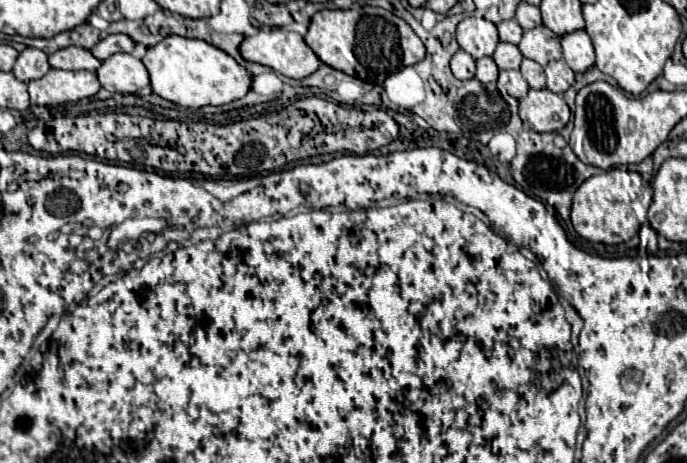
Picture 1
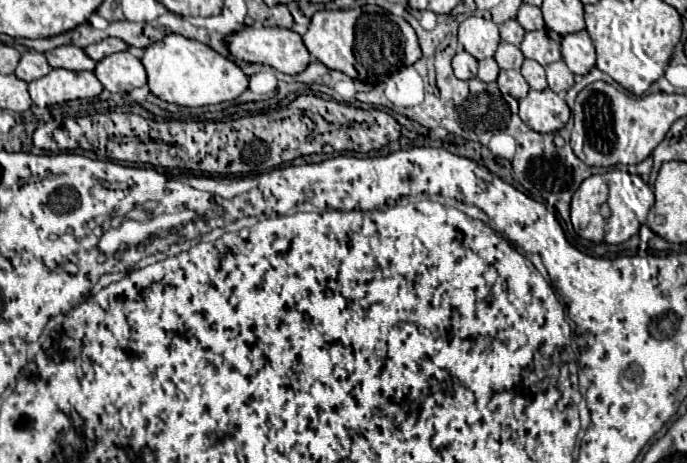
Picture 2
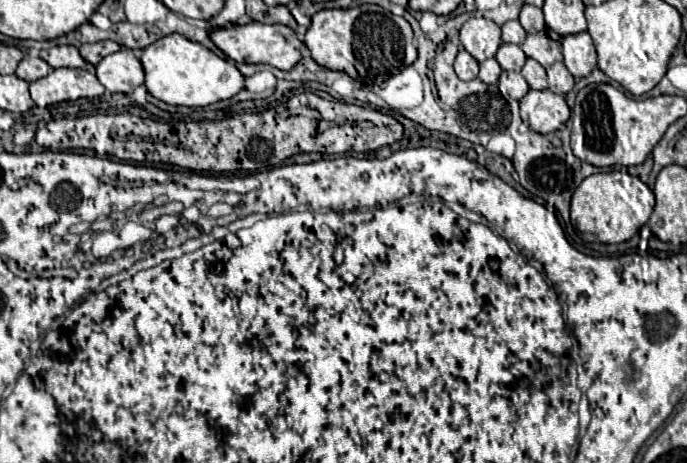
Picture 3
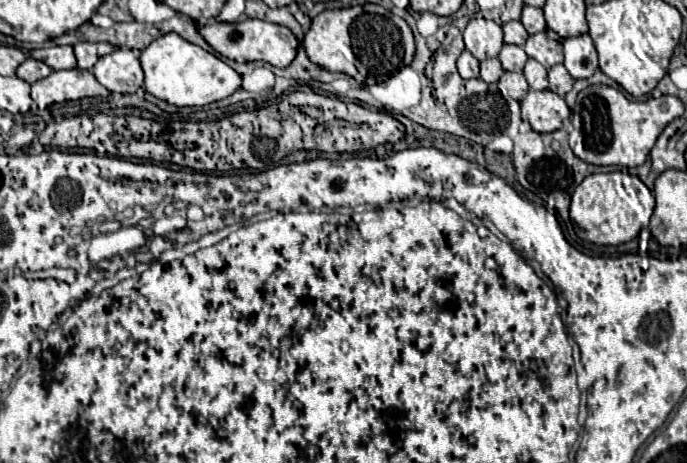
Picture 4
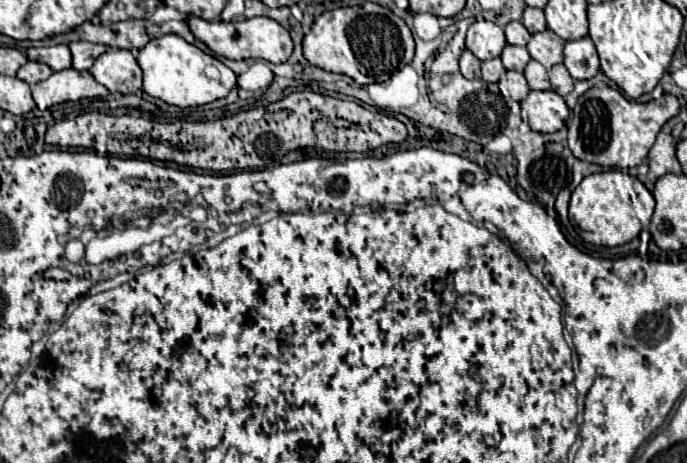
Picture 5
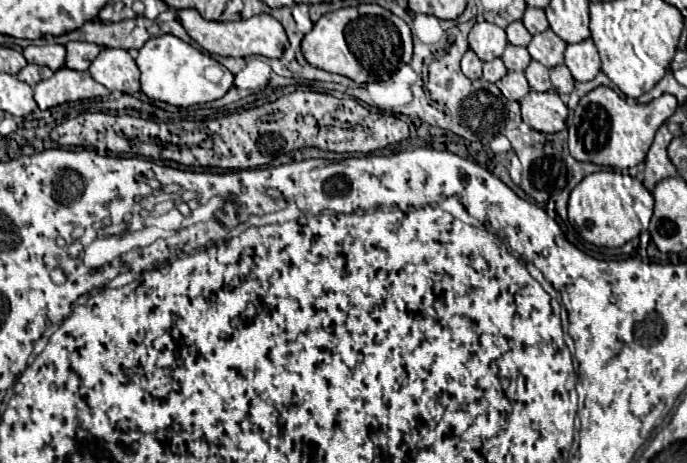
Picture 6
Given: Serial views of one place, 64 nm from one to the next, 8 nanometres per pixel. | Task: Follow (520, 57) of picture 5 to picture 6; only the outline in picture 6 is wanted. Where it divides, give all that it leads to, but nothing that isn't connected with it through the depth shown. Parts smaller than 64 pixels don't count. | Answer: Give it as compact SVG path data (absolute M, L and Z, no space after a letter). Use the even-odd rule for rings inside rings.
M508 44L504 54L502 54L502 60L506 64L508 70L514 70L514 72L524 72L532 60L532 56L528 54L526 48L520 48L520 46L514 46L514 44Z

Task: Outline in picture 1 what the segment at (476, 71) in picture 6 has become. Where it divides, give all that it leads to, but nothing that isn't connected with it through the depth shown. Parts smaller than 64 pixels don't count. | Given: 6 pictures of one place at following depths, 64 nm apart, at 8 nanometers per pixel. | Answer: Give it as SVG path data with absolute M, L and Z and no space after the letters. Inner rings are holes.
M458 50L458 52L452 56L450 68L452 68L452 74L454 74L458 80L474 78L474 72L476 72L474 58L472 58L468 52L464 52L464 50Z

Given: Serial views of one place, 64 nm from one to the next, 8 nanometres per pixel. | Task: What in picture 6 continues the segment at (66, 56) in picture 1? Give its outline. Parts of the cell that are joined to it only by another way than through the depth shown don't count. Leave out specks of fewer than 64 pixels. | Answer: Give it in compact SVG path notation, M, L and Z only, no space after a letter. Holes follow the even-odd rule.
M28 46L24 48L24 58L28 62L48 66L50 70L60 70L64 66L64 46Z

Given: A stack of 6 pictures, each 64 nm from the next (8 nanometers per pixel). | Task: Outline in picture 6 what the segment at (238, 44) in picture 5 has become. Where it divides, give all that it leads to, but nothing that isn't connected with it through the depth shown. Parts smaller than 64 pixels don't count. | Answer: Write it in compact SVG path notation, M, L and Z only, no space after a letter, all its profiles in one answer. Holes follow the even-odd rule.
M184 8L184 10L176 10L176 16L180 18L180 24L190 34L190 38L216 56L240 58L240 56L260 54L266 58L280 58L284 48L288 48L288 38L282 24L270 14L258 14L252 16L250 20L238 20L238 22L208 22L196 10Z

